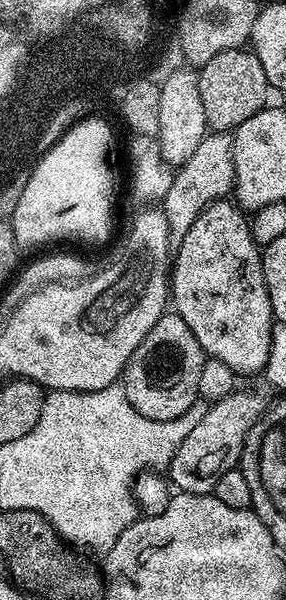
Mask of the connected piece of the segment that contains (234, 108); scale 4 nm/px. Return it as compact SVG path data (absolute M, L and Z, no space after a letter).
M229 49L225 53L217 53L217 57L213 57L198 68L197 74L201 89L201 105L205 109L205 121L212 132L234 132L235 128L241 126L245 121L249 121L249 117L253 117L253 113L262 111L264 107L268 106L269 86L265 71L261 67L261 61L251 49Z

